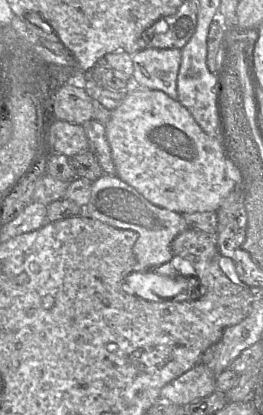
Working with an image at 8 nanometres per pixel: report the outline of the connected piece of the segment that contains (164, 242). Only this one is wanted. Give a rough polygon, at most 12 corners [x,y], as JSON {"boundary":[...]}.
{"boundary":[[103,174],[85,214],[137,233],[134,271],[170,262],[183,215]]}

